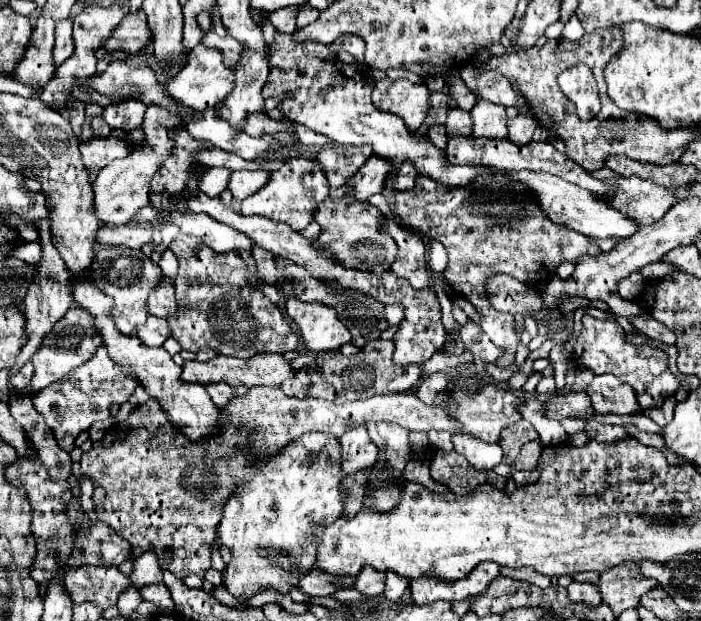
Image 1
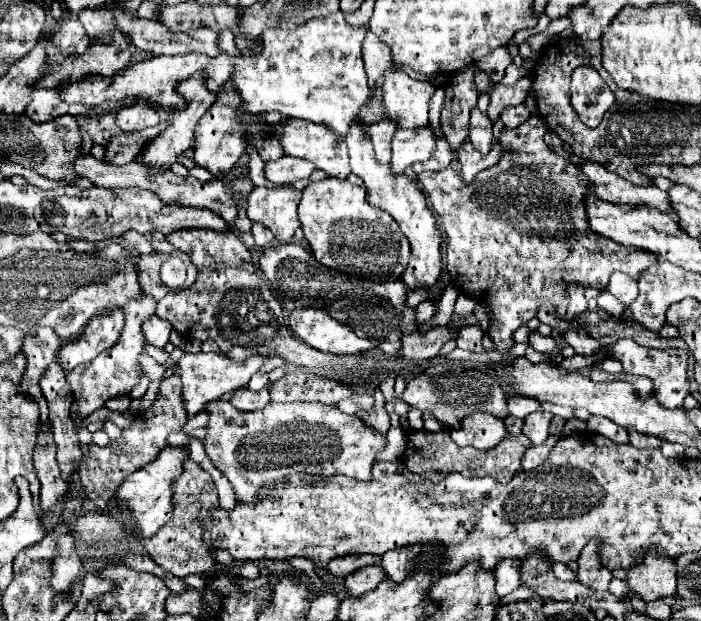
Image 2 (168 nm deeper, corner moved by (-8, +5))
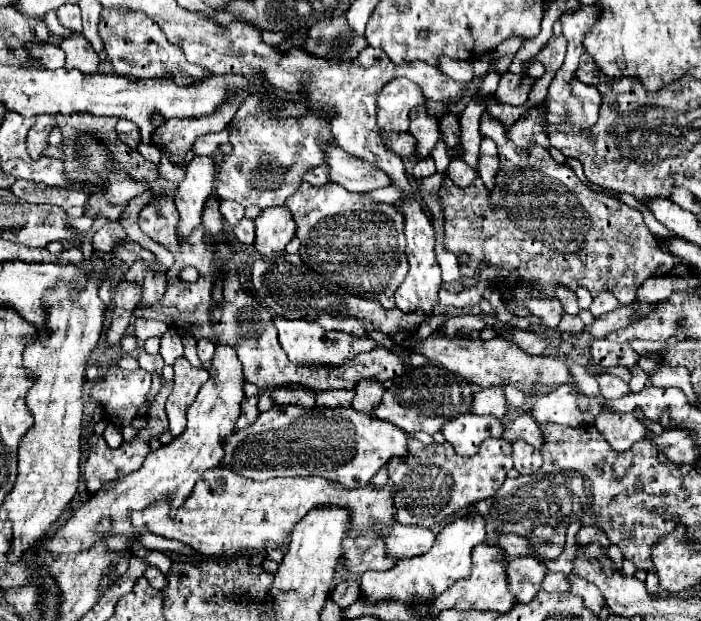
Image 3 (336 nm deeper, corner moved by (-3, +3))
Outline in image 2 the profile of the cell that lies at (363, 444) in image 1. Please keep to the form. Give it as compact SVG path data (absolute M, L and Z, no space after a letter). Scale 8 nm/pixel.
M375 388L373 396L375 396L375 406L371 410L359 410L357 416L361 416L361 420L365 420L365 424L373 424L373 428L377 428L377 432L387 432L389 430L389 414L385 410L383 392L379 388Z

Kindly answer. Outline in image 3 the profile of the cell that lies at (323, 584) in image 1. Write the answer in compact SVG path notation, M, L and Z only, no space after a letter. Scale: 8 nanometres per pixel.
M350 536L344 538L342 546L344 546L344 568L348 572L354 574L364 574L368 570L388 570L396 564L394 558L386 556L384 550L384 542L374 542L374 546L370 546L368 550L360 550L352 544L354 540L350 540Z

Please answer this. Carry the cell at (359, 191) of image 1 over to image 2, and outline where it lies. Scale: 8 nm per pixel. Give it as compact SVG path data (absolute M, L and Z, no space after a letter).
M429 126L415 130L397 130L393 138L393 172L405 172L415 162L425 162L435 150L435 134Z

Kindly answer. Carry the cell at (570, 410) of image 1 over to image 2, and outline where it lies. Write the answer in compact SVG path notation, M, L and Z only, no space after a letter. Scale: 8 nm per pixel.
M507 396L507 406L509 406L507 416L521 416L521 418L525 418L527 414L531 414L531 412L541 408L539 402L529 400L525 396Z

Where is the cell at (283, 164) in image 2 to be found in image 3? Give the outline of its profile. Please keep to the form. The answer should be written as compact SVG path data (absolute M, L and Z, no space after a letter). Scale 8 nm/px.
M323 163L318 166L318 168L310 168L310 170L308 170L308 172L302 176L302 180L313 186L320 187L329 182L328 174L328 165Z

